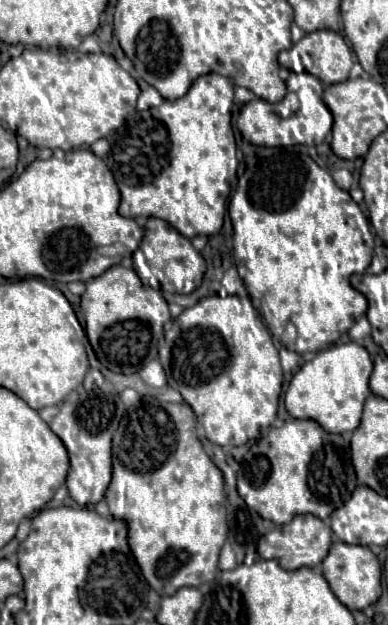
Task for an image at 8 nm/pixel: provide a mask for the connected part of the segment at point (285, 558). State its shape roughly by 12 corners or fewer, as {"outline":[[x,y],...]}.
{"outline":[[312,515],[294,517],[258,541],[262,559],[284,569],[316,567],[332,529]]}

